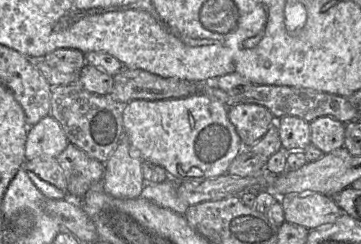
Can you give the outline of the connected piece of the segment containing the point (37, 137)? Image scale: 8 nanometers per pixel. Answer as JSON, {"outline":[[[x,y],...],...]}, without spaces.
{"outline":[[[49,114],[29,128],[25,149],[26,161],[37,157],[57,158],[68,144],[62,127]]]}

